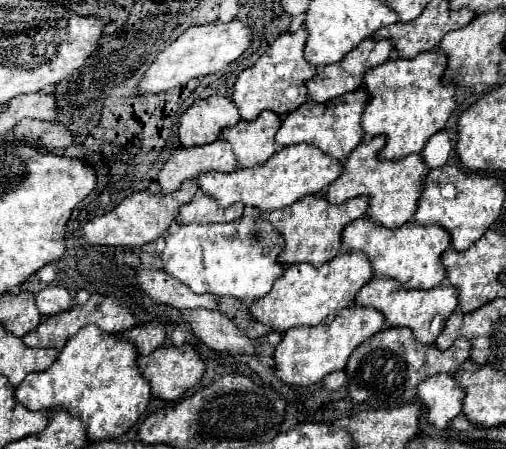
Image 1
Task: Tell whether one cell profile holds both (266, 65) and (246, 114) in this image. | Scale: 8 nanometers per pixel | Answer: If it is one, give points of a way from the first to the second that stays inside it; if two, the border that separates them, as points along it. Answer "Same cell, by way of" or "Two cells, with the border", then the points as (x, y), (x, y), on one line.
Same cell, by way of (258, 76), (254, 97)

